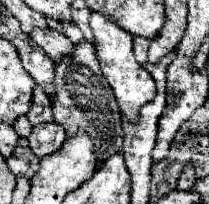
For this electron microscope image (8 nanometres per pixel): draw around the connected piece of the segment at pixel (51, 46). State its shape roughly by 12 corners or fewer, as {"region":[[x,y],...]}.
{"region":[[35,29],[31,39],[55,61],[73,53],[59,31]]}

